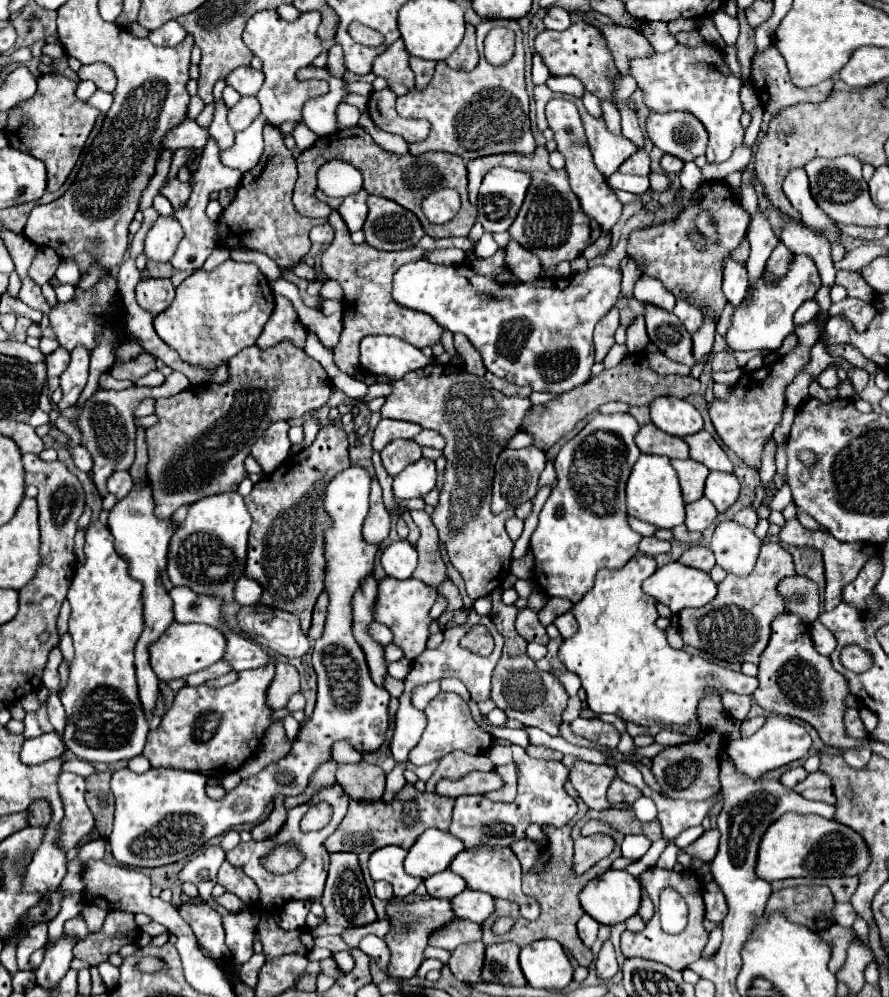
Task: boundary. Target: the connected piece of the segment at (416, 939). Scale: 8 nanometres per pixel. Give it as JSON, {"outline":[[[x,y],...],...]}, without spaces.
{"outline":[[[418,898],[414,902],[392,900],[386,906],[386,916],[392,922],[392,930],[388,932],[388,936],[384,936],[384,942],[390,948],[388,974],[400,980],[410,980],[416,974],[420,962],[424,960],[424,950],[428,946],[430,934],[456,920],[456,914],[448,898]]]}

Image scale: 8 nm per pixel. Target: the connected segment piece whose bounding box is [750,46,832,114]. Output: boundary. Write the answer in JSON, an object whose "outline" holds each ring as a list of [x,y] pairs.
{"outline":[[[770,46],[768,50],[764,50],[764,54],[756,54],[752,58],[752,68],[750,68],[750,80],[752,80],[752,86],[764,106],[764,110],[768,110],[770,114],[778,114],[780,110],[792,106],[792,104],[800,104],[800,102],[822,102],[824,96],[828,96],[828,92],[832,90],[832,80],[824,80],[812,88],[798,88],[792,84],[790,80],[790,74],[788,74],[788,68],[786,68],[786,62],[784,58],[780,56],[780,52]]]}

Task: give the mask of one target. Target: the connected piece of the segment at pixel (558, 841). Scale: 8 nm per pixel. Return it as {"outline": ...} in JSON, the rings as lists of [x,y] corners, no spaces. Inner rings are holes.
{"outline":[[[580,802],[580,812],[578,812],[578,816],[576,816],[574,820],[570,820],[568,824],[564,824],[564,826],[560,826],[560,828],[550,826],[550,824],[542,826],[542,830],[546,830],[550,842],[548,842],[548,846],[540,852],[536,866],[534,866],[530,872],[526,872],[522,876],[522,892],[524,892],[526,896],[536,898],[536,902],[540,904],[540,916],[538,916],[536,920],[526,920],[526,918],[522,918],[520,906],[518,906],[516,902],[496,900],[496,910],[494,910],[494,914],[482,924],[482,928],[484,928],[484,938],[482,938],[484,944],[496,944],[496,942],[512,940],[512,942],[516,942],[520,948],[524,948],[524,946],[532,944],[534,940],[552,938],[552,940],[558,940],[562,946],[566,946],[566,948],[570,950],[570,954],[578,960],[580,966],[584,966],[584,968],[590,966],[590,962],[592,962],[592,952],[590,952],[588,946],[584,946],[584,944],[580,942],[580,938],[578,938],[578,934],[576,934],[576,922],[578,922],[578,918],[584,914],[584,910],[582,910],[582,906],[580,906],[580,900],[578,900],[578,894],[580,894],[580,890],[582,890],[590,880],[594,880],[598,874],[606,872],[606,870],[610,868],[612,862],[621,857],[621,843],[625,836],[621,832],[612,829],[605,822],[600,822],[598,820],[588,821],[581,830],[583,836],[607,833],[607,835],[614,838],[616,846],[614,852],[611,853],[610,856],[606,856],[606,858],[602,858],[600,862],[596,862],[590,870],[586,870],[586,872],[580,874],[580,876],[574,874],[574,870],[572,870],[574,840],[572,839],[572,836],[570,836],[570,830],[572,830],[572,826],[576,824],[576,820],[584,816],[586,810],[588,810],[586,804]],[[500,916],[508,916],[508,918],[514,920],[512,930],[506,932],[506,934],[502,934],[502,936],[498,936],[498,934],[492,932],[494,922],[496,922]]]}

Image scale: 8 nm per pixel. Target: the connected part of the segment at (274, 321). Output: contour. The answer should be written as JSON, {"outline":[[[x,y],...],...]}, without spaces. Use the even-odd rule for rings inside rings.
{"outline":[[[279,294],[275,295],[274,302],[274,310],[264,326],[264,332],[260,334],[258,346],[270,348],[292,338],[292,344],[296,348],[304,348],[306,328],[300,322],[294,306],[286,297]]]}

